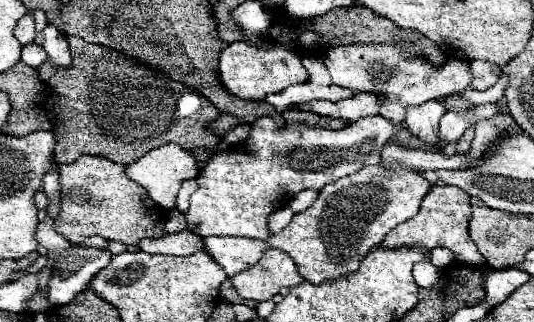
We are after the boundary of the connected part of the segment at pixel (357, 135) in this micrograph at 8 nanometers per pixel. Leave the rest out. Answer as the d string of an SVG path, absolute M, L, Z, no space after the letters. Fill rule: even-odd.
M262 116L250 126L250 136L226 148L224 152L214 154L206 168L200 172L198 180L198 190L190 196L190 208L186 212L188 228L206 238L206 236L246 236L254 240L268 240L270 238L270 228L268 228L268 216L272 212L281 208L281 205L290 204L290 200L306 188L322 190L326 184L354 174L362 166L368 164L380 164L380 152L390 140L390 136L396 132L396 128L406 126L406 124L392 124L384 120L382 116L368 116L362 118L344 130L322 130L322 128L310 128L306 124L284 124L278 126L270 116Z

